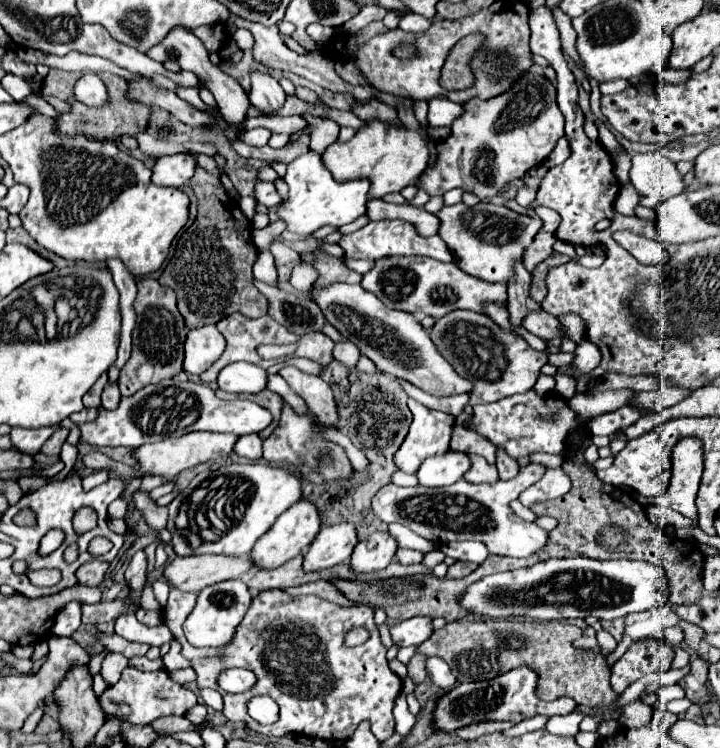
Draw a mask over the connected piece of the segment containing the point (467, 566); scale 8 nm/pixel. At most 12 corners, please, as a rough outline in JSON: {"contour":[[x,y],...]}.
{"contour":[[455,562],[447,578],[463,578],[477,568],[473,562]]}

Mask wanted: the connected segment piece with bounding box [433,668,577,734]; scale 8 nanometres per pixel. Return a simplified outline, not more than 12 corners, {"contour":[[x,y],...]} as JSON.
{"contour":[[515,668],[437,698],[435,732],[537,714],[571,714],[575,700],[543,702],[537,674]]}

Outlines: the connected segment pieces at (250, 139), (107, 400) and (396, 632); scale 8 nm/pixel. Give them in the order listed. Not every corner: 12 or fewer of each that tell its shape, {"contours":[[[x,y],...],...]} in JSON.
{"contours":[[[265,128],[245,132],[243,142],[255,148],[267,146],[271,132]],[[109,382],[103,390],[101,404],[117,408],[121,400],[117,382]],[[425,616],[389,628],[393,642],[419,646],[433,634]]]}

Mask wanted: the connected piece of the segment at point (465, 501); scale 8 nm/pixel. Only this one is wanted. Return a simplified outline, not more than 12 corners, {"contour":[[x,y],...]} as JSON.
{"contour":[[543,476],[447,488],[387,484],[373,514],[435,544],[527,558],[547,532],[509,502]]}

